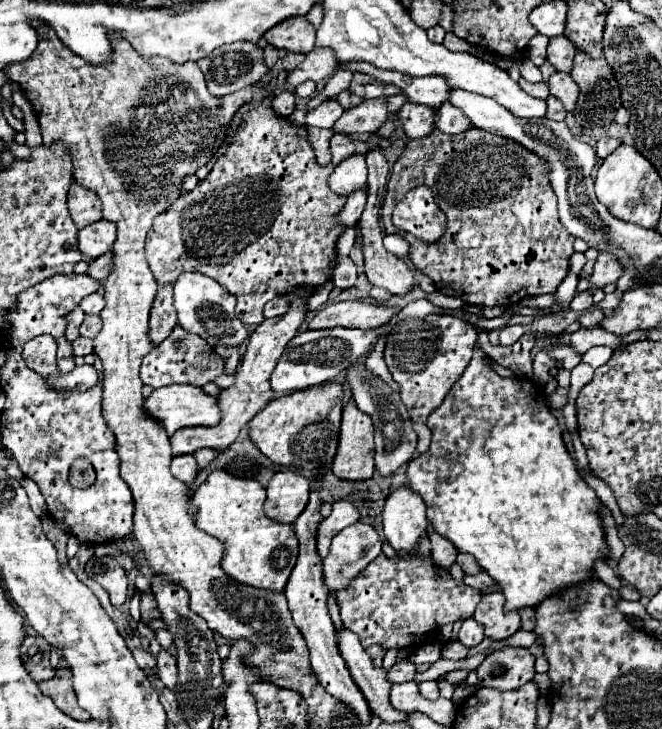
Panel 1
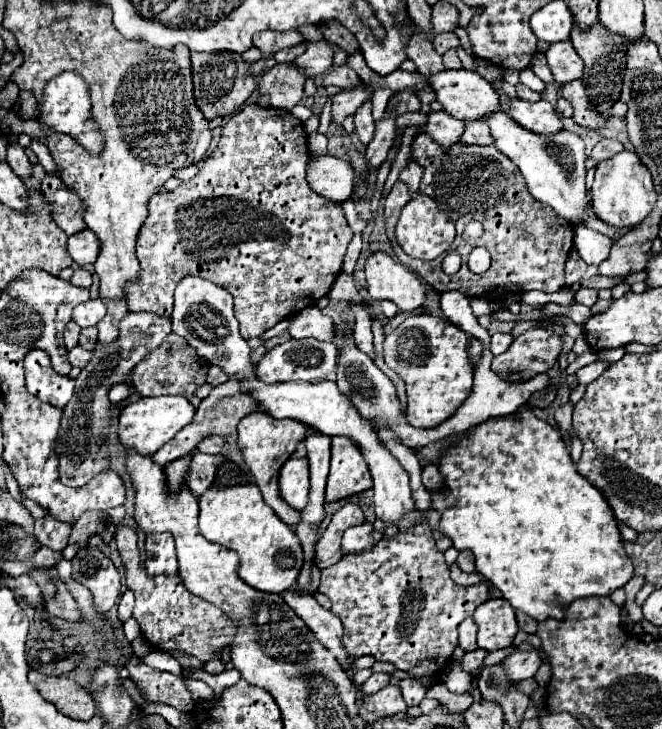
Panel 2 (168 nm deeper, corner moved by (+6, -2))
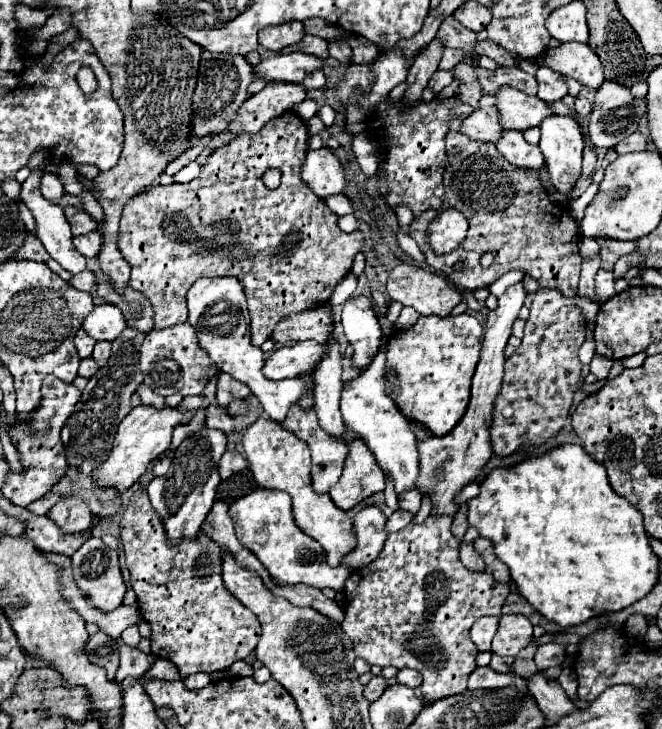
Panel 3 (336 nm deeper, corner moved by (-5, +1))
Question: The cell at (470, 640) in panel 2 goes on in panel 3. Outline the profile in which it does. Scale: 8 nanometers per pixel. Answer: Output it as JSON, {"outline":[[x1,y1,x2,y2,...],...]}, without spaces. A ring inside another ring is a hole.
{"outline":[[492,616,492,618,480,618,480,620,476,620,476,624,472,626,470,638,472,638,472,642,478,646,480,652,490,650,490,642,492,642,496,630,498,630,498,620,500,620,500,618,496,618,496,616]]}

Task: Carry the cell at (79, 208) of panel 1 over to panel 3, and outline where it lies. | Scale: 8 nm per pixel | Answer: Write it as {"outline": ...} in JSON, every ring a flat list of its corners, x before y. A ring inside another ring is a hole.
{"outline":[[68,206,68,208,64,210,64,214,66,214,68,224,72,226,72,234,74,234,74,236,88,234,88,232,96,230,96,226,98,226,98,224,96,224,88,214,86,214,86,212,76,210,76,208,72,208,72,206]]}

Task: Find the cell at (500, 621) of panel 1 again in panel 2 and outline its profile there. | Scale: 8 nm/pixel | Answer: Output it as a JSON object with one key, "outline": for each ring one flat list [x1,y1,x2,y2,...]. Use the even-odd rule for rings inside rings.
{"outline":[[489,599,481,603,473,613,473,621,479,627,477,645,485,651,509,647,519,631,515,611,505,599]]}

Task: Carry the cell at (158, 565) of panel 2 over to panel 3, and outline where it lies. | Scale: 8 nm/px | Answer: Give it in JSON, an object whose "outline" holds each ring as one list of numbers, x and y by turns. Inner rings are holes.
{"outline":[[202,428,182,440,172,460,172,466,166,476,152,478,148,484,148,494,154,510,162,516,164,526,172,542,182,538,194,538,200,532,200,524,208,516,208,510,214,504,216,488,220,484,218,464,226,450,226,434,212,428]]}

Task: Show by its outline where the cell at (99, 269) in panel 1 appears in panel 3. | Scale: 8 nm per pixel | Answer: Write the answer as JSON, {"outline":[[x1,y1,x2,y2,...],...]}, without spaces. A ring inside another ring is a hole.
{"outline":[[84,270,82,274,72,276,68,282,70,282,70,286,74,286,74,288,78,288,78,290,90,292,90,290,94,288,94,284,96,284,96,276,94,276,90,270]]}

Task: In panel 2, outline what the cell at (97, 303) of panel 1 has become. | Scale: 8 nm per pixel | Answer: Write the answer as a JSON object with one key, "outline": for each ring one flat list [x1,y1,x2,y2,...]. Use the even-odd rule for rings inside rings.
{"outline":[[89,299,73,309,73,321,79,327,97,325,105,317,105,303,101,299]]}

